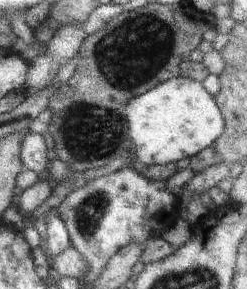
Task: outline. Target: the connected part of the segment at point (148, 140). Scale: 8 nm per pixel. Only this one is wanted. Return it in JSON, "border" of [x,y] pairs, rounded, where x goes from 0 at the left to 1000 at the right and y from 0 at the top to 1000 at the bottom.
{"border":[[[717,263],[656,277],[619,308],[518,349],[514,433],[534,495],[534,550],[579,571],[713,564],[781,543],[842,512],[907,450],[907,405],[866,336],[846,329],[814,284]]]}

